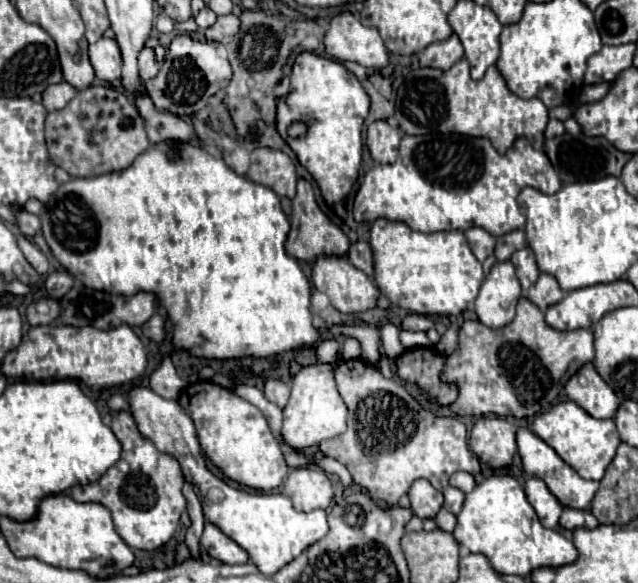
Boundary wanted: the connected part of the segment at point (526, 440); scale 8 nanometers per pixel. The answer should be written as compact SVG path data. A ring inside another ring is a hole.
M518 428L516 430L516 444L518 444L518 454L522 460L522 466L528 474L542 478L550 492L568 508L578 508L578 510L588 510L590 502L594 498L594 494L598 492L598 482L594 480L584 480L576 474L574 468L570 468L558 454L554 448L550 448L540 436L536 436L530 428Z

